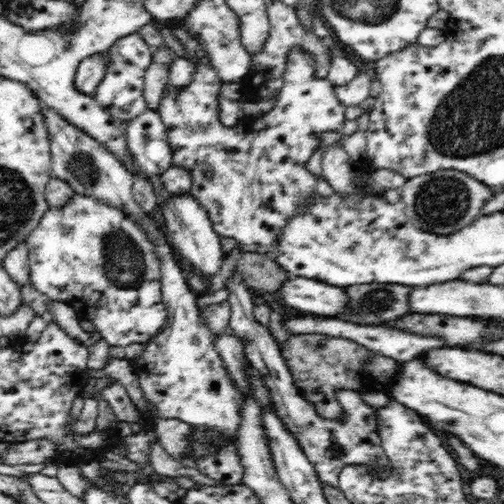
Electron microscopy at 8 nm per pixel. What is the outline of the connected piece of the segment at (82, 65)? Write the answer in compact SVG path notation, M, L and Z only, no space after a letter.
M98 52L79 62L74 78L74 87L78 92L91 95L102 82L108 70L107 52Z

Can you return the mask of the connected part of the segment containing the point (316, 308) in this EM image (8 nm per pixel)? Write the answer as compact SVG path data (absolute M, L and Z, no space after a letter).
M290 276L277 294L290 308L316 316L336 317L346 304L346 291L342 288L304 277Z

